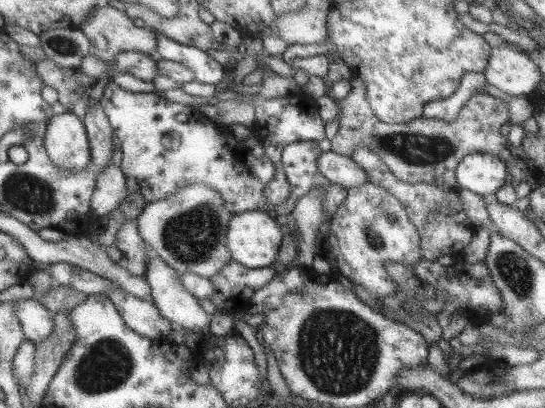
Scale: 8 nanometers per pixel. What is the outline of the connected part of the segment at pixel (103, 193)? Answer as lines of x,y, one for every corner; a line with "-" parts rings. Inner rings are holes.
109,163
95,180
95,190
91,195
91,211
94,220
115,210
129,194
127,176
121,167

